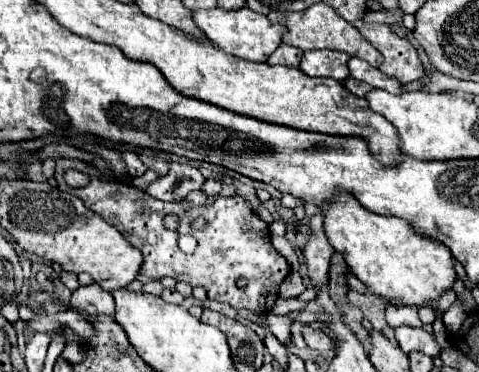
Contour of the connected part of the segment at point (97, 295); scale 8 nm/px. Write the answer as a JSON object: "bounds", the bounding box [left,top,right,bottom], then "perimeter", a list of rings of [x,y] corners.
{"bounds":[71,282,115,314],"perimeter":[[[91,282],[89,286],[79,286],[73,296],[71,304],[75,304],[79,310],[85,310],[87,314],[111,314],[115,310],[115,300],[111,292],[105,292],[97,282]]]}

